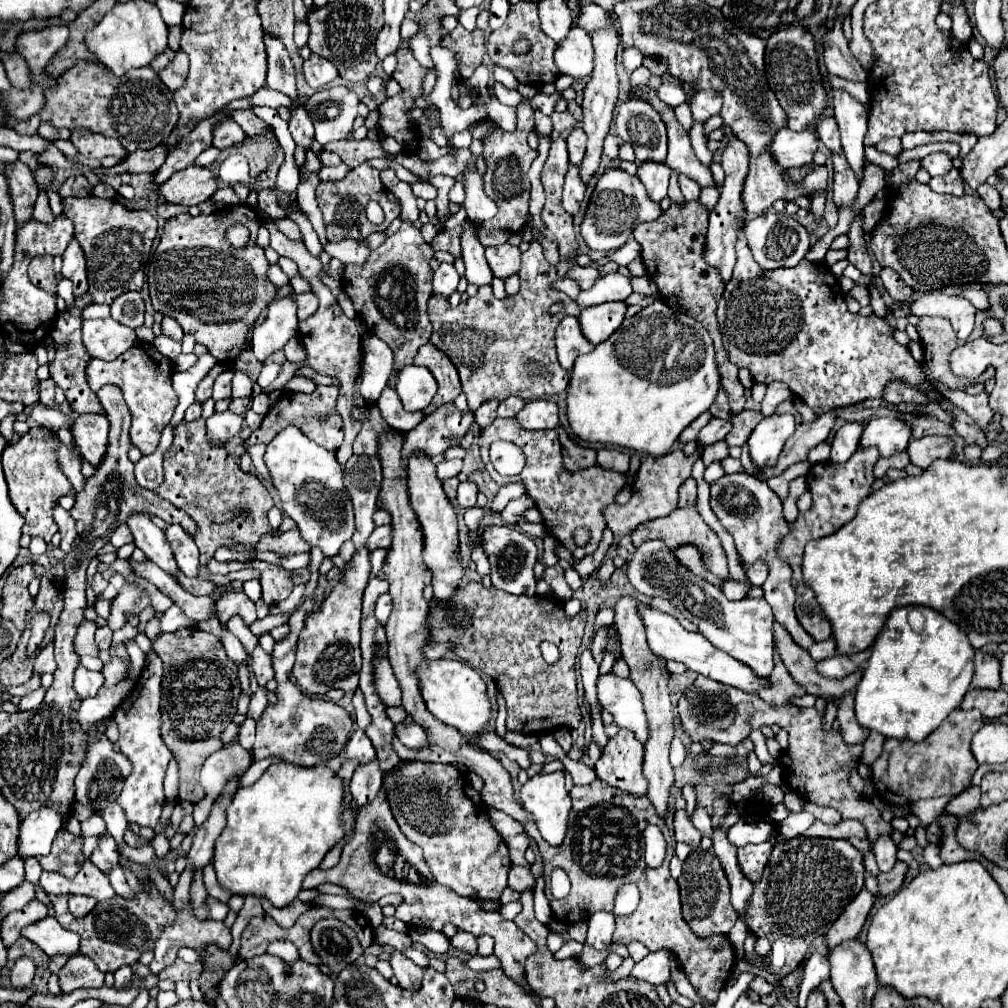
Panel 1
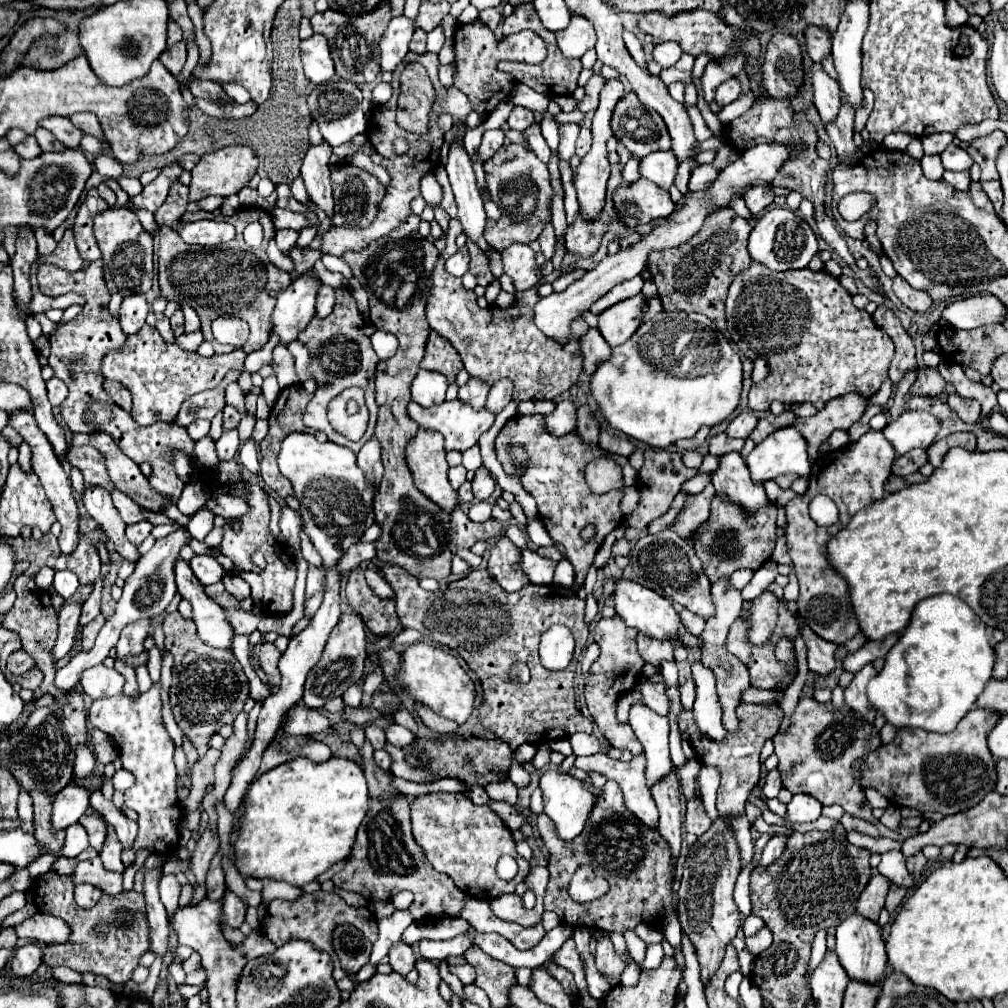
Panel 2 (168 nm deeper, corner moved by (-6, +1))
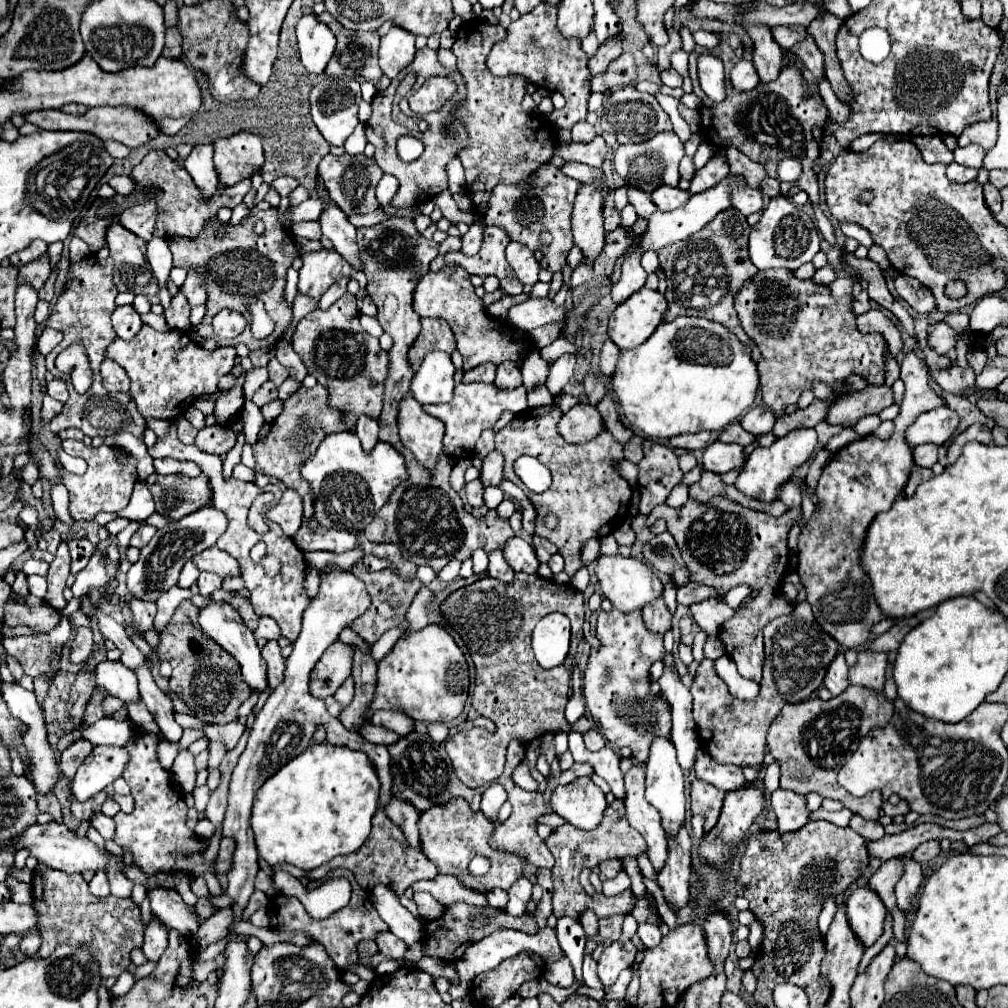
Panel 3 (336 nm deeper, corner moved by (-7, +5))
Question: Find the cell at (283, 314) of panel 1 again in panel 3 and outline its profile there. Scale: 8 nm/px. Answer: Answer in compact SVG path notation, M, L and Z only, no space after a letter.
M335 250L307 252L301 258L303 258L303 268L299 270L297 292L313 298L315 302L319 302L321 294L337 280L337 278L327 278L327 274L339 276L345 270L349 272L347 260Z

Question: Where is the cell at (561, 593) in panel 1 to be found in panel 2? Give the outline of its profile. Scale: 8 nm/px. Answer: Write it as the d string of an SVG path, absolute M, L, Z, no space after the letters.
M520 550L520 568L532 584L548 584L552 582L556 562L538 556L534 550Z

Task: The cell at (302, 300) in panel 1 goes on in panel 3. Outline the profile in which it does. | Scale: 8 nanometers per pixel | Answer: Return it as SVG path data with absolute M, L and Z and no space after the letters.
M341 278L333 286L329 286L329 290L319 300L319 308L321 310L327 310L329 306L333 306L347 292L347 282L349 282L349 278Z

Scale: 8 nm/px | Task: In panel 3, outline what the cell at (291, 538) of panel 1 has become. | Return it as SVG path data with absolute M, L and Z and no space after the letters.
M285 490L279 504L267 512L267 516L273 522L277 522L289 538L295 536L295 532L299 530L301 514L303 514L303 506L301 506L301 498L299 498L299 494L295 494L295 490Z

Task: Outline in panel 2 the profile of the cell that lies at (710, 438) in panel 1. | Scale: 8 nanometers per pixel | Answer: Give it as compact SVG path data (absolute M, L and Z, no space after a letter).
M742 412L742 414L738 414L738 416L728 424L726 434L728 434L730 438L744 438L744 440L746 440L746 438L752 434L752 430L754 430L756 424L758 424L758 418L756 418L754 414Z

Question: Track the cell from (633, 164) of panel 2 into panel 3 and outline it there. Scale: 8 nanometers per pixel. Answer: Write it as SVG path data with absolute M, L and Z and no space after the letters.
M625 184L627 186L627 196L629 196L629 204L633 204L635 206L635 210L637 210L637 214L641 216L641 218L649 218L657 208L655 208L655 204L651 202L651 198L649 198L649 194L647 192L643 192L643 190L639 190L639 188L633 188L631 184Z

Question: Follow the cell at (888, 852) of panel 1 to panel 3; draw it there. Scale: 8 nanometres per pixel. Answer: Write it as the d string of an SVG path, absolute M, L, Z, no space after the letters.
M903 856L901 862L903 862L905 872L895 886L895 894L897 894L897 906L903 912L907 912L913 906L913 898L923 882L923 874L921 874L921 866L911 856Z

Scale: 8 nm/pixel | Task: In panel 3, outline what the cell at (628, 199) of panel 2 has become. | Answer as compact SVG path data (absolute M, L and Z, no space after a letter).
M659 186L655 188L655 192L651 194L651 200L653 204L659 208L659 210L677 210L679 206L683 206L687 202L691 194L685 192L685 190L679 190L679 188L671 188L671 186Z

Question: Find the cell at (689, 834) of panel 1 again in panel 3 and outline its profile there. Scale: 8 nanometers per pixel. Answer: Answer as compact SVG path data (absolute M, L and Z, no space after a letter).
M703 780L691 782L691 812L705 818L705 822L703 822L705 832L715 826L723 798L725 798L723 790L717 790L715 786L711 786Z

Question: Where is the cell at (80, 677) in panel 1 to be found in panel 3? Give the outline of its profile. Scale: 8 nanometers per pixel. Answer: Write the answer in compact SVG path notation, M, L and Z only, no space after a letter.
M109 660L99 662L93 674L97 686L107 690L111 696L121 698L123 702L131 702L139 698L135 674L131 674L121 662L109 662Z

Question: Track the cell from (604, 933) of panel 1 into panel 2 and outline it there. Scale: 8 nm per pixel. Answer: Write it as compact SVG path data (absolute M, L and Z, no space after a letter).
M602 938L596 944L596 954L594 956L596 956L598 970L610 980L610 984L612 986L620 984L620 976L622 976L626 964L632 960L630 954L628 952L626 954L616 954L610 938Z

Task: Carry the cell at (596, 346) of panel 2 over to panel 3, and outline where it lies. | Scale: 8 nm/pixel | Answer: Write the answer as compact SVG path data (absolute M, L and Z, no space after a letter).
M605 340L603 348L601 348L601 354L599 354L601 374L611 376L613 370L615 370L615 362L617 362L617 360L619 360L619 348L617 348L611 340Z

